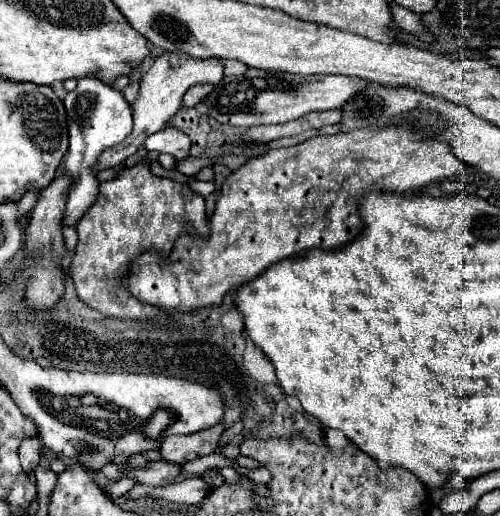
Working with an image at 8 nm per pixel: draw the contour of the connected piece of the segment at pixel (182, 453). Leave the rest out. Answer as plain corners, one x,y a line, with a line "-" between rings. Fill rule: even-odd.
215,425
193,435
169,435
161,441
161,459
167,463
183,465
187,461
211,455
219,449
219,437
223,431
223,425

